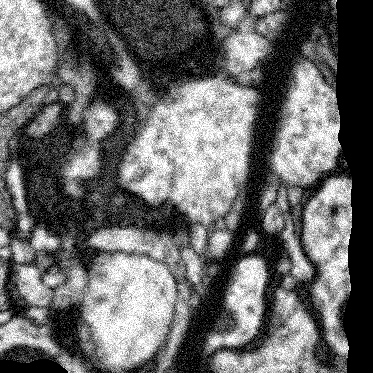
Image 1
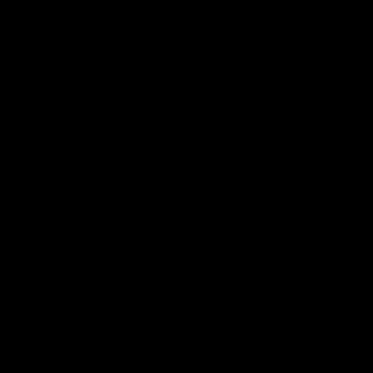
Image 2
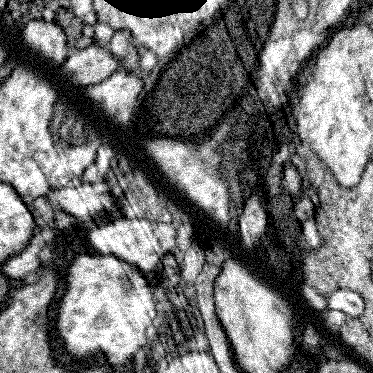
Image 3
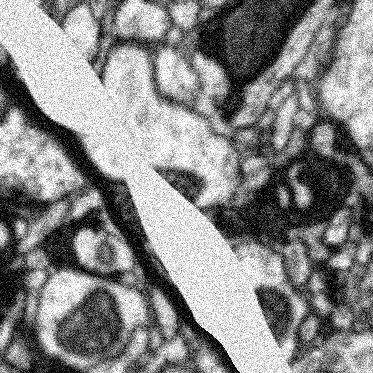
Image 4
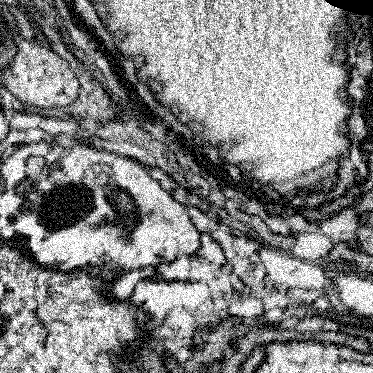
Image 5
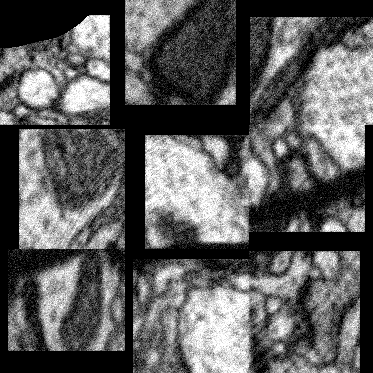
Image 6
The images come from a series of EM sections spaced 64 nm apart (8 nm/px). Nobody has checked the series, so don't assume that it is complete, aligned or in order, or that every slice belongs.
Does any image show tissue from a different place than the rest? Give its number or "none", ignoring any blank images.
5

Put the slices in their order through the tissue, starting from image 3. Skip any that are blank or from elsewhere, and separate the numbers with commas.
3, 1, 6, 4

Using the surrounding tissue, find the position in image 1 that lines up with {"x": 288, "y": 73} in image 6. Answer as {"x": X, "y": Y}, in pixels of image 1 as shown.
{"x": 63, "y": 0}

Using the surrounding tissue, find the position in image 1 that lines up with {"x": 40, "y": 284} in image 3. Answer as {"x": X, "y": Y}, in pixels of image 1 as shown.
{"x": 283, "y": 289}

